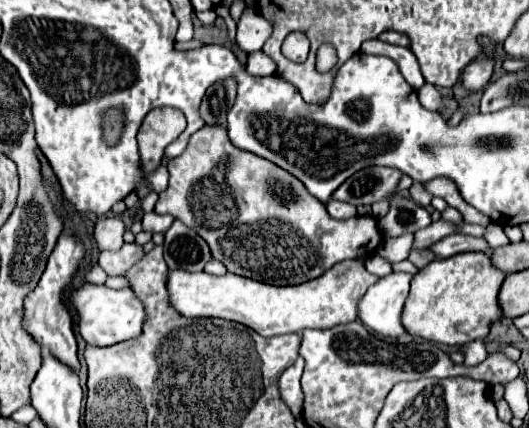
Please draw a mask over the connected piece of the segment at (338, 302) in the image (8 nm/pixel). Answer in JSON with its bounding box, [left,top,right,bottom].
[167,261,377,337]

